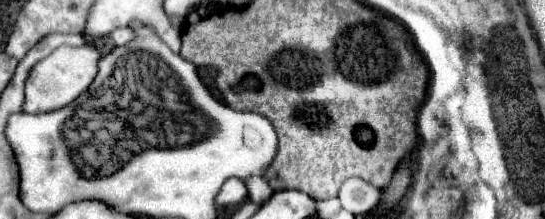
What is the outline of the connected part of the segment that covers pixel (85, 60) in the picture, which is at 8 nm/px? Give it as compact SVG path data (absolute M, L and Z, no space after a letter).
M93 44L83 46L61 46L53 50L45 60L35 64L35 70L31 70L25 86L25 112L27 114L39 114L39 112L51 112L67 106L79 94L83 94L91 82L95 80L95 74L99 70L99 50Z

